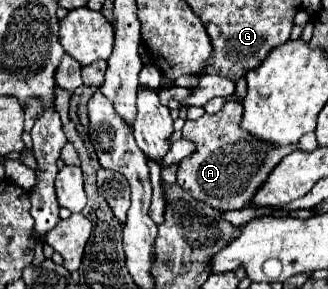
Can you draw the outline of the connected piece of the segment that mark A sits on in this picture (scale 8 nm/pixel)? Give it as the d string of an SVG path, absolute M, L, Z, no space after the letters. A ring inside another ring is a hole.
M225 102L217 114L203 114L195 122L187 120L183 126L183 138L193 140L197 144L197 152L181 162L177 184L183 190L189 190L193 198L207 202L221 212L249 206L255 190L259 190L267 180L267 174L271 174L287 154L297 150L297 146L267 146L267 142L251 138L251 134L239 126L241 116L241 102Z

